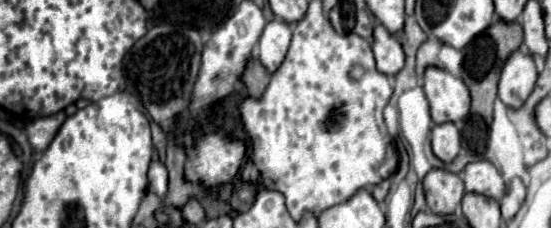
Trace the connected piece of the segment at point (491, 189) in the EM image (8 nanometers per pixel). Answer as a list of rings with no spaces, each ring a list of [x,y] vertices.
[[[473,161],[467,163],[463,169],[463,181],[465,181],[465,191],[475,191],[481,195],[487,195],[491,199],[501,199],[503,197],[503,177],[495,169],[491,161]]]

